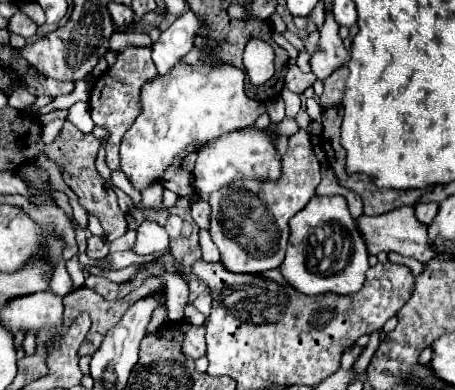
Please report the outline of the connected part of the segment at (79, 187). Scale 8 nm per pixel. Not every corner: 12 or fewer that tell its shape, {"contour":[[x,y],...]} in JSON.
{"contour":[[65,124],[43,150],[99,218],[105,240],[127,232],[115,192],[99,176],[99,140]]}

